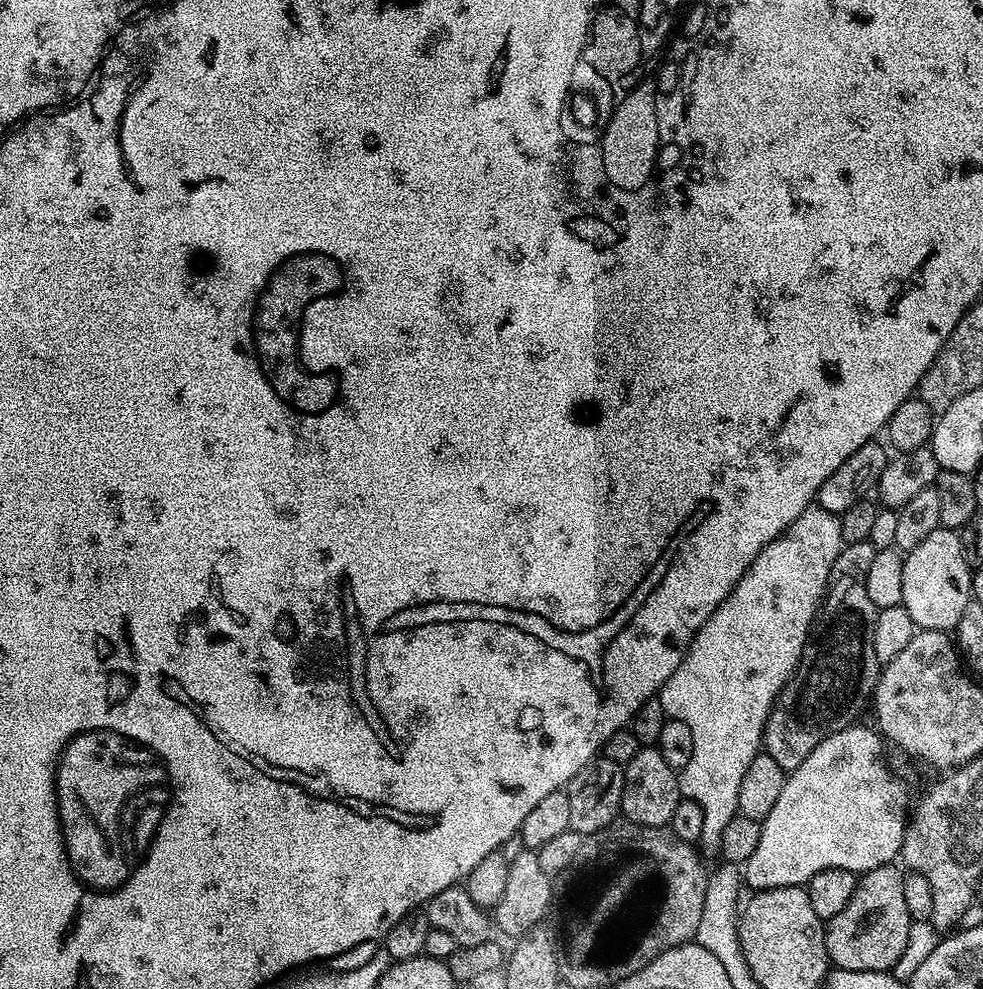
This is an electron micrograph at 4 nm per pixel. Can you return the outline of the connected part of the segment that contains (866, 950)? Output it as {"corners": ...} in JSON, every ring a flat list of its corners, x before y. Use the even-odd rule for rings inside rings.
{"corners":[[884,864,881,868,875,868,874,870,863,873,863,875,857,879,856,889,850,898,850,902,846,904,845,909,841,910,838,914,834,914,834,918,832,920,827,921,824,930,828,959,836,968,850,970,851,972,887,972,891,970,891,968,894,967,894,965,902,958,902,950,906,950,906,942,910,938,910,926,912,925,910,910,906,910,906,893,902,890,904,878,905,873,903,871,899,872,899,870,896,869,896,866,893,866,892,864]]}

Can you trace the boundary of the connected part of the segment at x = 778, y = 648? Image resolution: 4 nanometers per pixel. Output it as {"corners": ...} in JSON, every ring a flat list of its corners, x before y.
{"corners":[[819,506,807,508,777,540,760,551,758,558,754,558,732,593,697,630,678,670,670,674,659,690,658,697,666,716,686,722,686,726,690,726,690,734,694,734,694,754,690,754,690,762,679,769,678,779,681,797,702,806,704,817,698,844,705,853,719,853,722,830,726,830,738,815,738,790,742,786,742,778,746,778,750,762,761,755,764,723,781,690,788,685,800,664,818,609,832,579,832,567,844,545,837,513]]}

